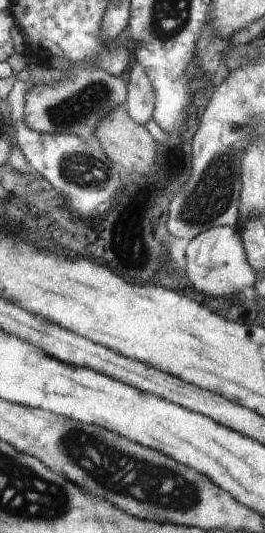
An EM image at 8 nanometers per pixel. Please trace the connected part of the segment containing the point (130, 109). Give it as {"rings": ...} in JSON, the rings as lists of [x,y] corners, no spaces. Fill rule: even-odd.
{"rings":[[[137,62],[129,69],[127,92],[124,107],[137,124],[144,126],[152,118],[156,96],[145,69]]]}

